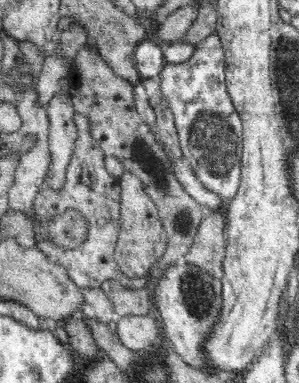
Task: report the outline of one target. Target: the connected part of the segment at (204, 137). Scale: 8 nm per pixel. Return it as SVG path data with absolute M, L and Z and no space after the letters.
M214 31L214 35L196 43L196 51L188 57L188 61L182 61L182 63L168 62L164 65L162 71L158 73L157 79L160 81L163 97L169 103L170 110L175 117L176 132L178 132L178 142L180 143L180 150L182 150L183 161L191 166L197 179L208 191L212 191L215 195L228 201L236 197L241 183L243 134L241 117L235 112L234 104L226 89L225 67L223 47L216 31Z

